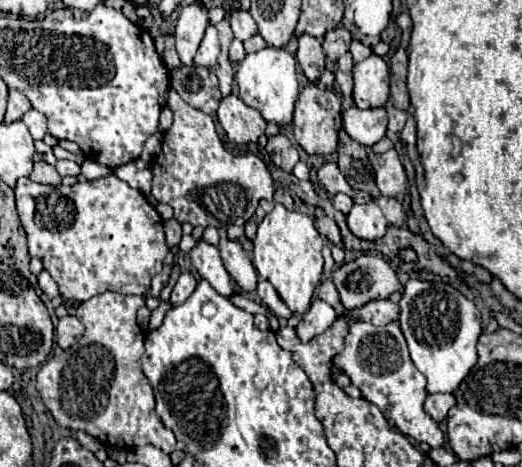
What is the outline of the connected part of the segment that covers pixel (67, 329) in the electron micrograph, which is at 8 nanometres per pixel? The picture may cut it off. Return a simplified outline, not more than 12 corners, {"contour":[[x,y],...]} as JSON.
{"contour":[[76,316],[60,318],[56,342],[62,350],[74,346],[84,332]]}

